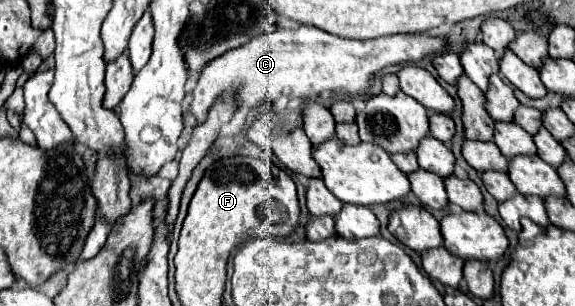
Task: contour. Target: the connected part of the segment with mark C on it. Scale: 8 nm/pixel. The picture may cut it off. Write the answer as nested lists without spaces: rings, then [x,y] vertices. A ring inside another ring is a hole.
[[[301,26],[297,30],[277,28],[275,32],[253,38],[253,42],[247,42],[237,50],[229,50],[229,54],[209,62],[209,66],[205,66],[205,70],[199,74],[197,86],[191,92],[193,102],[189,110],[197,116],[197,122],[203,122],[209,106],[213,106],[213,102],[233,86],[239,86],[239,108],[251,108],[265,96],[277,102],[285,88],[291,90],[291,100],[317,98],[317,94],[323,90],[359,94],[369,90],[371,76],[381,68],[391,64],[417,62],[433,52],[445,50],[447,46],[441,38],[425,34],[395,34],[375,40],[351,40],[327,34],[313,26]]]

